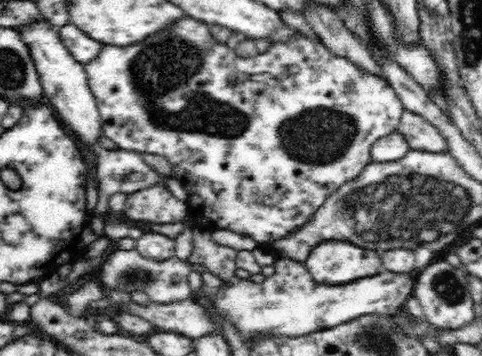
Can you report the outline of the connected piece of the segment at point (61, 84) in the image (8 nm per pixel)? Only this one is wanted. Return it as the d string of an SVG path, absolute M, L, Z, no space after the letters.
M44 16L32 24L19 28L17 32L19 39L30 51L30 59L33 60L39 74L40 85L43 87L44 99L54 108L58 119L67 126L67 130L75 132L75 135L89 146L95 145L100 135L103 135L103 123L95 97L89 88L84 64L75 60L62 39L59 39L59 33Z

